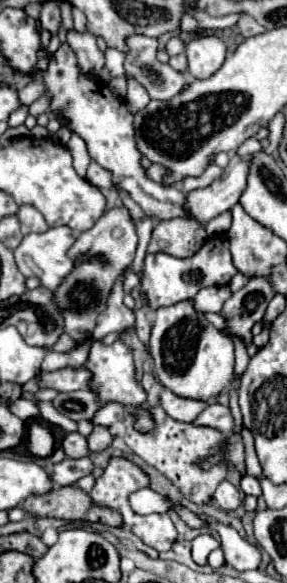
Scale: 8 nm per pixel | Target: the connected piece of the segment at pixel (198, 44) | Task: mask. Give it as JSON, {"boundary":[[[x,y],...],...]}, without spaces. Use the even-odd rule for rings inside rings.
{"boundary":[[[197,37],[185,47],[185,55],[189,59],[187,73],[193,79],[207,79],[213,75],[221,63],[225,61],[227,47],[217,37]]]}

